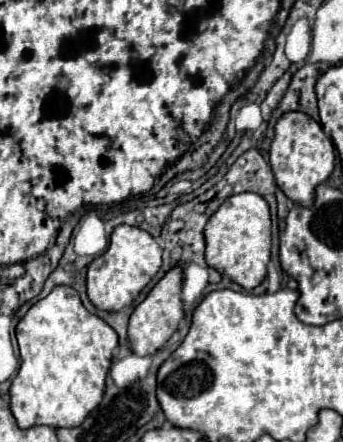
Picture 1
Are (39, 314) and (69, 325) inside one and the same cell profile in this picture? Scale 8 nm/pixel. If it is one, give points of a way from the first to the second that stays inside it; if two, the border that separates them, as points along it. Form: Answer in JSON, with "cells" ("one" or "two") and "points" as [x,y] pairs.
{"cells":"one","points":[[66,316]]}

